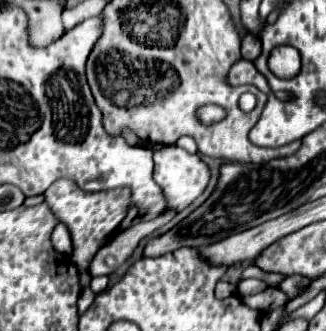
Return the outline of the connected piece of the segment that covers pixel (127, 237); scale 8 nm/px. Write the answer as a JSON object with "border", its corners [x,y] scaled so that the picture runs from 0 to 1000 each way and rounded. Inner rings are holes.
{"border":[[[509,640],[460,671],[411,671],[399,683],[399,695],[387,689],[387,695],[368,695],[362,707],[350,707],[288,773],[288,785],[273,804],[273,825],[282,828],[282,837],[294,837],[356,822],[356,810],[374,804],[387,792],[387,779],[399,779],[399,767],[423,743],[429,719],[454,713],[460,701],[491,689],[503,671],[515,671]]]}

